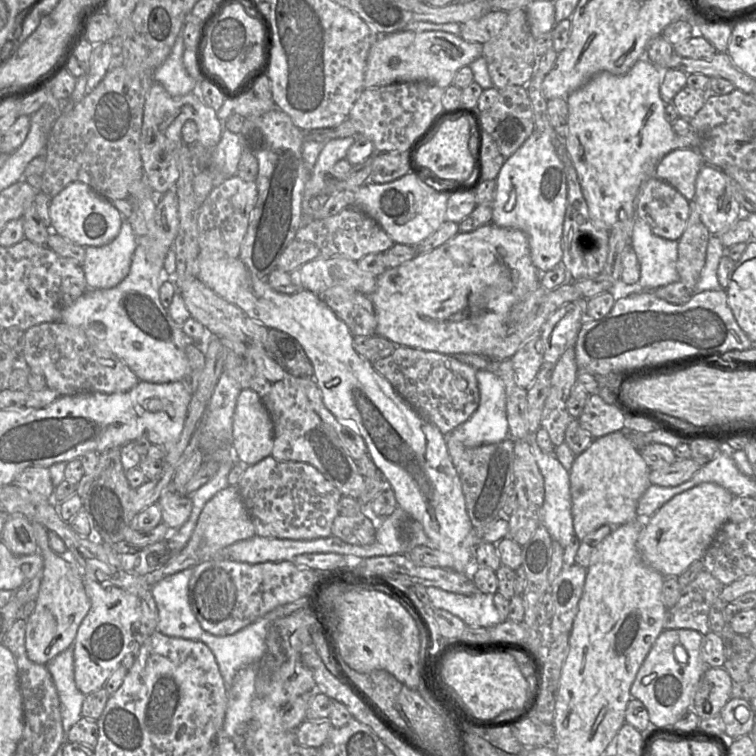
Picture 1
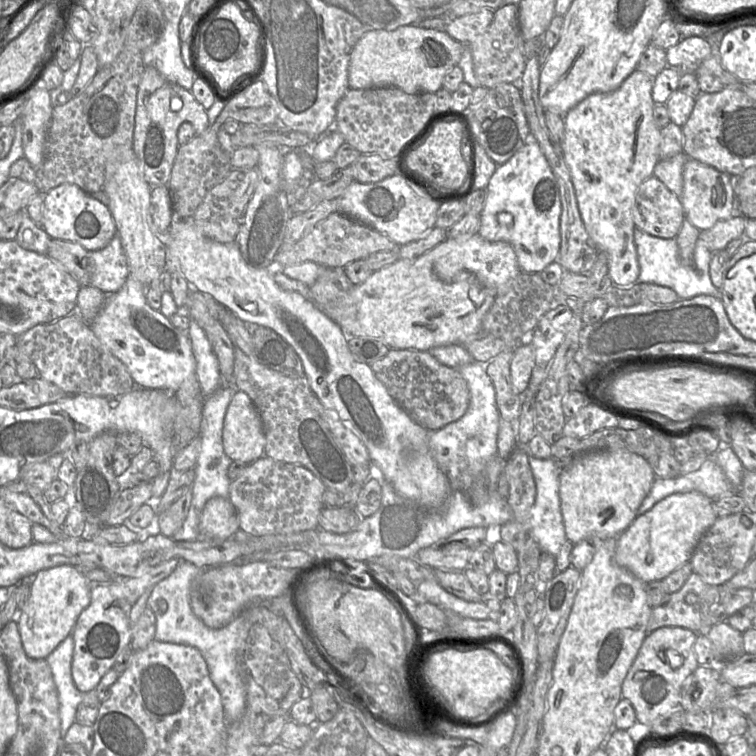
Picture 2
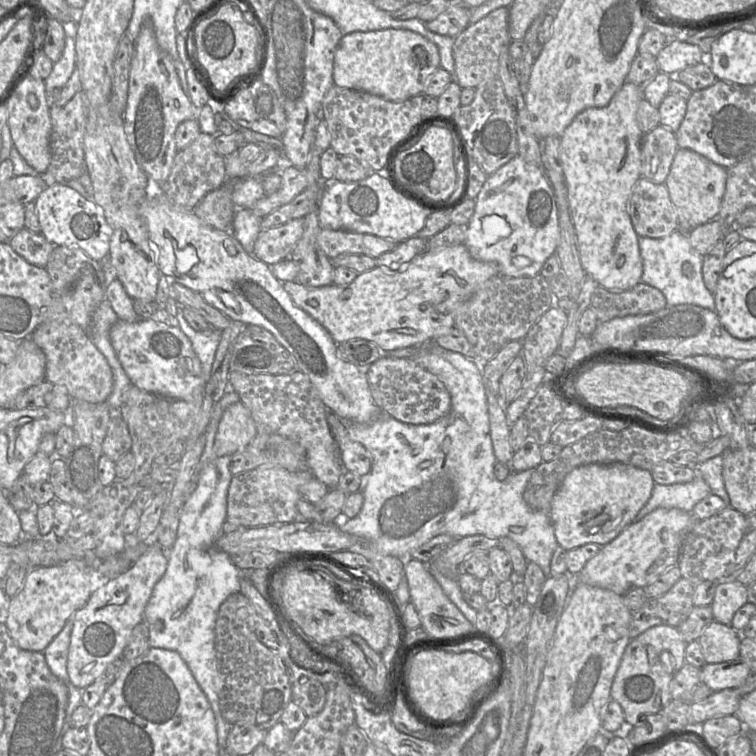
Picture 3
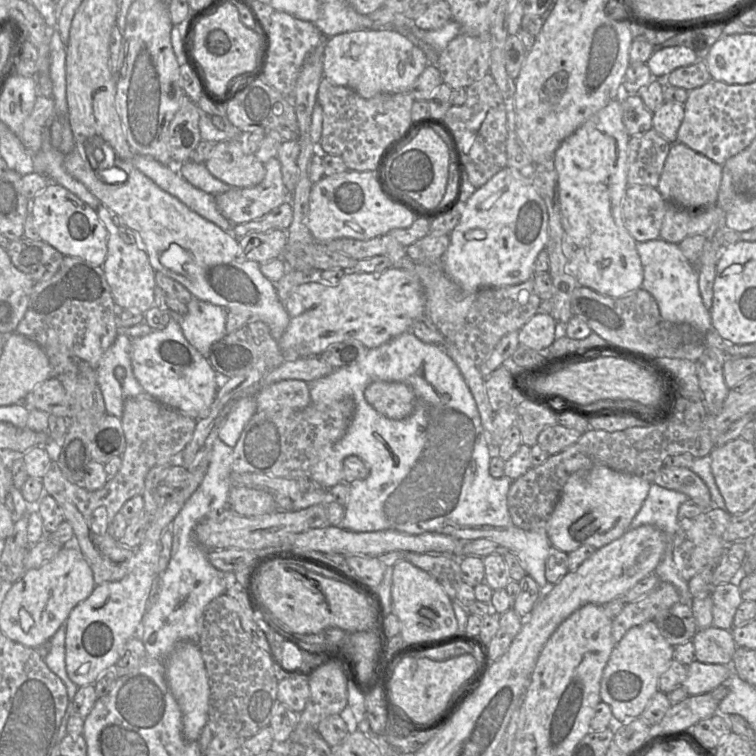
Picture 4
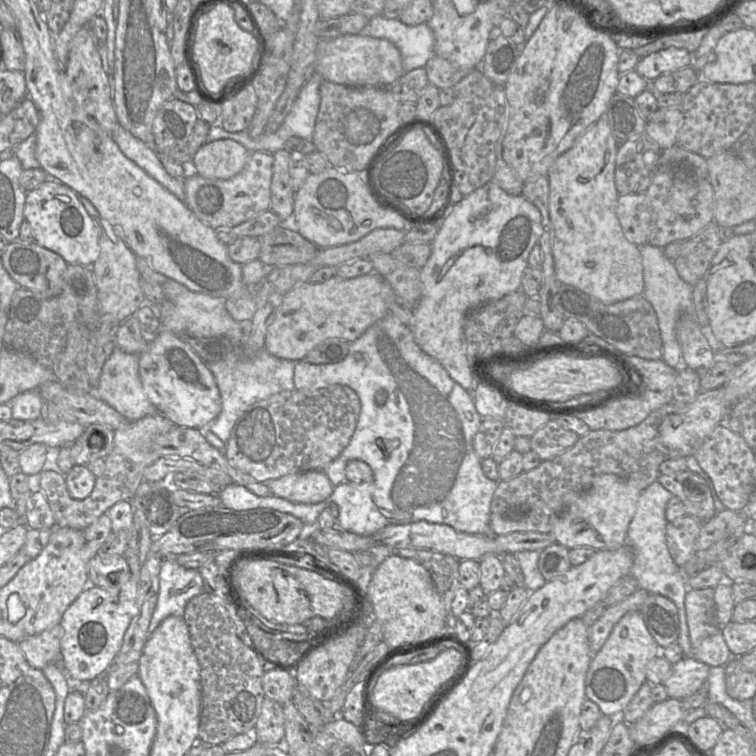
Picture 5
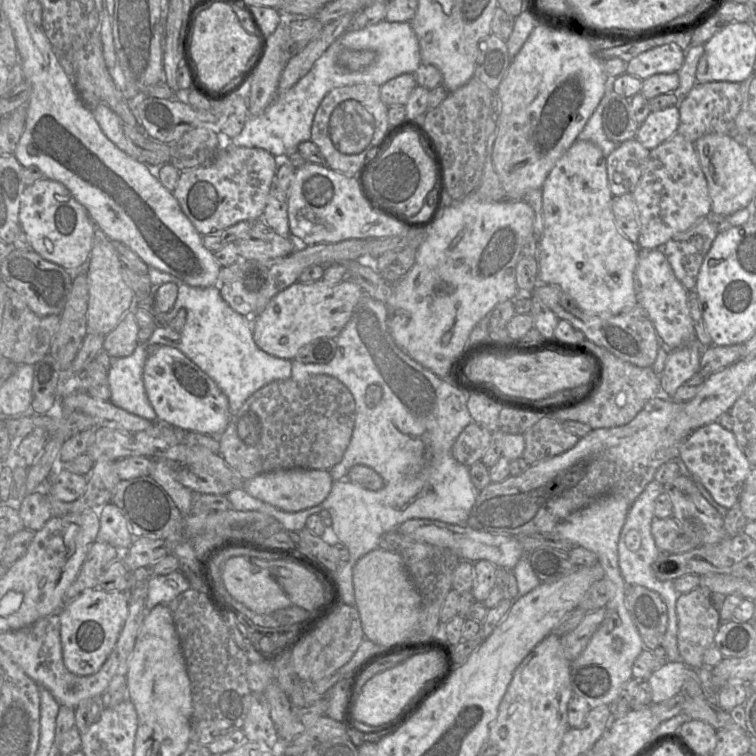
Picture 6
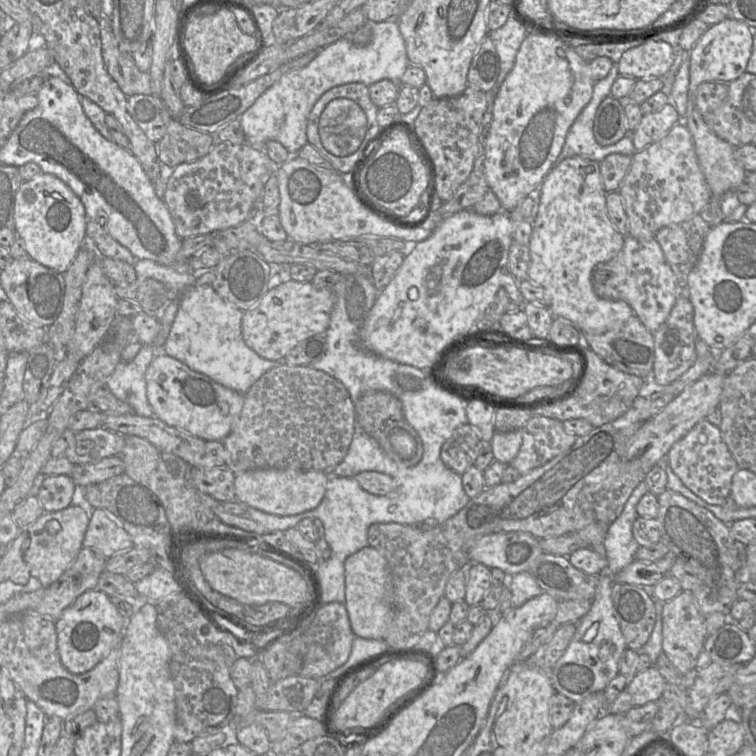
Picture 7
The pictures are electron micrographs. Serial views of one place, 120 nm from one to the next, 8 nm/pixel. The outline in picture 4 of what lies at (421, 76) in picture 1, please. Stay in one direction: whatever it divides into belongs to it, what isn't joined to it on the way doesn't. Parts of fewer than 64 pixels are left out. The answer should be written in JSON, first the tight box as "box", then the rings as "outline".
{"box":[323,29,428,99],"outline":[[[362,29],[328,39],[323,74],[331,83],[370,99],[378,94],[407,93],[428,64],[424,51],[398,31]]]}

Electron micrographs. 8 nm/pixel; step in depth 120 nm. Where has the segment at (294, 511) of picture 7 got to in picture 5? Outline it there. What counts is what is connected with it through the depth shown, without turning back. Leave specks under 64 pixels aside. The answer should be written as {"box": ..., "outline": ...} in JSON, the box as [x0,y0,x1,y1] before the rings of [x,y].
{"box":[265,470,334,504],"outline":[[[322,470],[289,474],[265,482],[273,496],[294,503],[315,504],[329,500],[334,486]]]}

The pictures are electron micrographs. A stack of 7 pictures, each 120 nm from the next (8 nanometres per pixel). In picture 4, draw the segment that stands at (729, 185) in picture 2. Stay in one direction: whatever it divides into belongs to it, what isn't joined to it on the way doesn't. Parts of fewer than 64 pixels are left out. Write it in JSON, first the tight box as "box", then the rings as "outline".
{"box":[657,142,722,210],"outline":[[[675,142],[671,145],[657,189],[669,204],[690,210],[715,205],[722,179],[722,165]]]}

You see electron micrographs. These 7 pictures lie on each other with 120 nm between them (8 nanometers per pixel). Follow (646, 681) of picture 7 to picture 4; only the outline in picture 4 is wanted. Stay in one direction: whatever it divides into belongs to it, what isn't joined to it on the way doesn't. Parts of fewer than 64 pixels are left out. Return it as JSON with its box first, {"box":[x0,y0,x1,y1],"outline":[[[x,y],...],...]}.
{"box":[681,660,732,696],"outline":[[[694,660],[687,666],[687,677],[681,687],[689,696],[710,693],[724,683],[732,671],[731,665],[704,664]]]}

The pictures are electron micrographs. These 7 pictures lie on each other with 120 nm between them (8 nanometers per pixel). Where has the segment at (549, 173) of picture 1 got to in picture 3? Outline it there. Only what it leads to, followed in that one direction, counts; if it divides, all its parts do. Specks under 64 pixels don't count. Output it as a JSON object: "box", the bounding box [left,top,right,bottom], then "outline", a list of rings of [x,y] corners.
{"box":[464,155,560,277],"outline":[[[517,155],[487,177],[475,201],[474,214],[467,224],[464,242],[471,256],[480,261],[496,263],[499,275],[534,277],[540,274],[545,261],[556,254],[560,240],[555,194],[543,168],[529,164]]]}

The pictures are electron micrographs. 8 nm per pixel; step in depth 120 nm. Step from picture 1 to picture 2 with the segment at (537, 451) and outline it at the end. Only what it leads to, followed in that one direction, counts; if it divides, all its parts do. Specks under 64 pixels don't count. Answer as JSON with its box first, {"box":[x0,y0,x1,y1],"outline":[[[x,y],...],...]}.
{"box":[528,456,566,557],"outline":[[[530,456],[529,463],[536,483],[536,499],[528,514],[528,537],[537,541],[543,553],[557,557],[566,538],[561,501],[559,495],[560,471],[558,461],[551,458],[539,459]]]}

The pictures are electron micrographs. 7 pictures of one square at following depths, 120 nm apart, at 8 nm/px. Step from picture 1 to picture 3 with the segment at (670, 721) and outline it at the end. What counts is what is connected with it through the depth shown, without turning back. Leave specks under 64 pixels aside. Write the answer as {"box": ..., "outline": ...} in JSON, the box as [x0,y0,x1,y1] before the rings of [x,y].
{"box":[611,625,687,725],"outline":[[[667,625],[649,628],[628,643],[611,686],[611,699],[617,701],[625,715],[625,721],[632,725],[642,718],[657,714],[672,700],[670,682],[686,663],[687,643],[679,630]]]}

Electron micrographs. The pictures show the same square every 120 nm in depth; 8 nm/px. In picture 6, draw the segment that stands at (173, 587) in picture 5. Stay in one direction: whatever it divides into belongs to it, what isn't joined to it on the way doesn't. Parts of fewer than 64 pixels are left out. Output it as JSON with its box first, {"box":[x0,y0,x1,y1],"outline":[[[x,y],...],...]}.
{"box":[145,570,191,615],"outline":[[[179,570],[166,575],[152,576],[147,583],[145,615],[156,605],[168,605],[179,594],[191,588],[188,579]]]}

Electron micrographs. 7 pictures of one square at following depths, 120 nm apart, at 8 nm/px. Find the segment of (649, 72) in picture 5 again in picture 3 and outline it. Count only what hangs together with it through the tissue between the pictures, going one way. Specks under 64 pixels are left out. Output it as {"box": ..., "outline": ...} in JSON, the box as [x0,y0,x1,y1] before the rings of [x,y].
{"box":[656,40,706,76],"outline":[[[670,40],[658,53],[656,61],[660,72],[675,76],[679,71],[704,61],[706,56],[697,45]]]}

